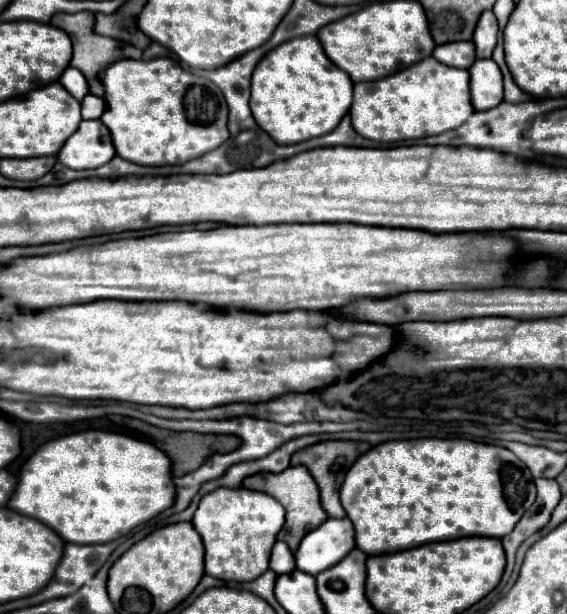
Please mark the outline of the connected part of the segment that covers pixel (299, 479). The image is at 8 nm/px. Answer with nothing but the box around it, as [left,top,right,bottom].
[243,466,329,552]

